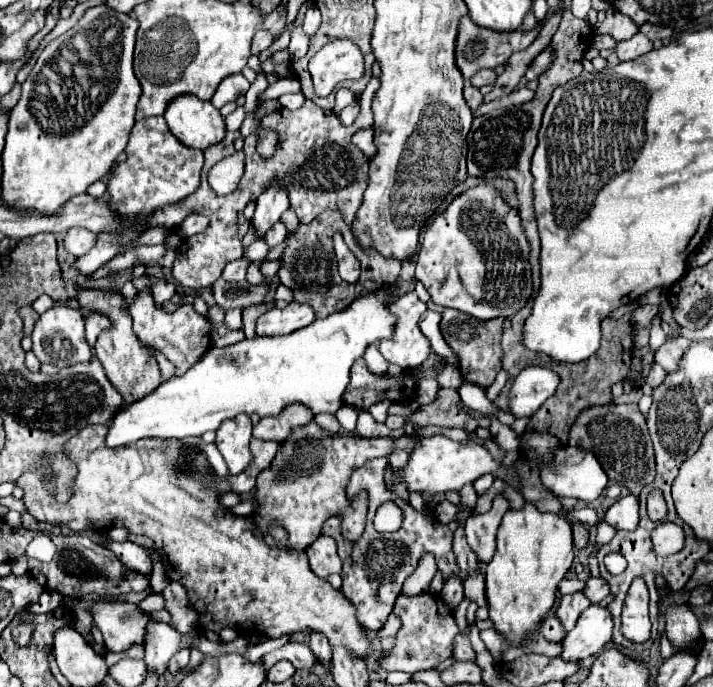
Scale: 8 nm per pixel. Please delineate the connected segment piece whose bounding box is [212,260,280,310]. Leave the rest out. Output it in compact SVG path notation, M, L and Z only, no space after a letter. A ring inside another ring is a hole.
M264 262L260 272L264 276L262 284L234 284L234 282L224 282L218 280L214 282L212 290L214 290L214 300L218 306L222 306L224 310L232 310L232 308L248 308L248 306L258 306L262 302L266 302L270 290L272 290L272 278L276 276L280 268L280 262Z

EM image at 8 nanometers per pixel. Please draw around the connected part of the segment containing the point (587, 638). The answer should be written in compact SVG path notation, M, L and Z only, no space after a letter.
M590 604L578 618L574 630L570 630L562 642L564 660L584 660L600 654L608 642L612 642L614 618L610 610L600 604Z

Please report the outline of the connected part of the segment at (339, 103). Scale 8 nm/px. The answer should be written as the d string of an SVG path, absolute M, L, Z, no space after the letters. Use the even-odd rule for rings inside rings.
M338 88L338 92L336 92L336 106L334 106L334 114L340 114L350 102L354 100L354 96L352 96L352 92L348 90L348 88Z

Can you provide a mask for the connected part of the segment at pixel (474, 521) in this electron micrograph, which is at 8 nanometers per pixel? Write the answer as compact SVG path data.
M498 494L492 502L492 508L486 514L470 516L470 520L466 520L466 528L464 528L466 540L482 564L488 564L494 556L496 530L508 508L510 508L508 498L504 494Z

